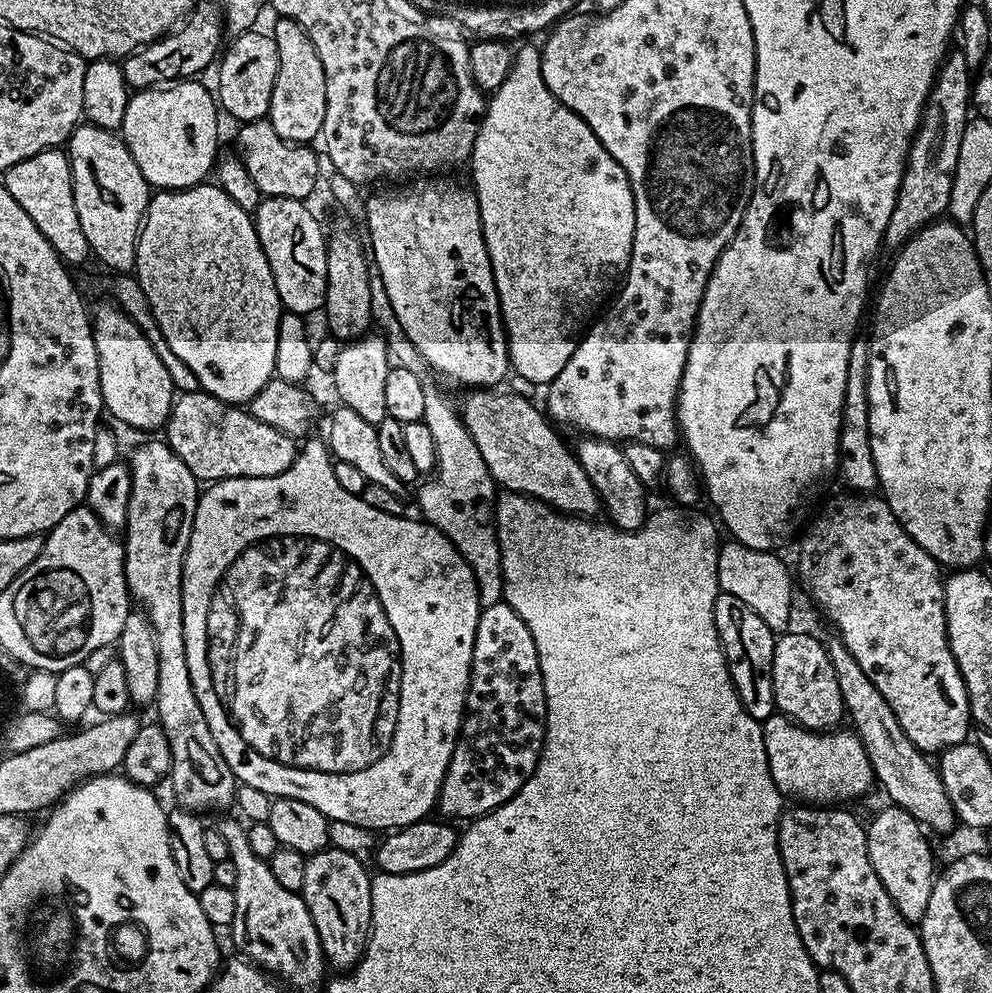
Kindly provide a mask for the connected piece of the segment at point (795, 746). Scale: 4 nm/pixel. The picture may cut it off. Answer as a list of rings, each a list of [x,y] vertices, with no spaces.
[[[787,718],[763,721],[762,727],[766,758],[781,793],[796,792],[800,802],[848,802],[844,800],[856,800],[860,792],[873,787],[872,769],[868,766],[868,755],[860,745],[859,736],[814,734],[813,729],[801,728]]]

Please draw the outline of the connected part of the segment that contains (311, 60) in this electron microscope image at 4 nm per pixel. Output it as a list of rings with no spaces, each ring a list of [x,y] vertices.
[[[283,18],[275,21],[277,24],[270,28],[270,35],[276,49],[278,50],[278,74],[274,78],[274,90],[270,98],[267,120],[278,130],[278,134],[284,140],[289,140],[292,144],[313,143],[312,139],[319,137],[324,130],[324,119],[326,118],[326,74],[322,70],[322,62],[318,58],[318,50],[314,50],[314,42],[298,26],[298,22],[285,20]]]

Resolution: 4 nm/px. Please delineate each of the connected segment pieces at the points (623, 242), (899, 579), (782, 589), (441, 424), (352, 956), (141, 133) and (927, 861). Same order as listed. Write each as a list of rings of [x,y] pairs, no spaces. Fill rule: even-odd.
[[[516,48],[512,58],[512,68],[506,74],[502,86],[498,86],[496,91],[491,93],[487,101],[484,115],[480,122],[480,129],[476,135],[476,141],[472,147],[470,165],[472,164],[471,187],[476,194],[476,201],[480,207],[480,217],[482,218],[482,234],[486,242],[486,250],[490,254],[492,263],[492,273],[494,274],[494,286],[498,290],[498,302],[500,312],[504,316],[504,330],[508,333],[508,363],[513,373],[517,372],[524,380],[529,380],[532,384],[547,386],[551,384],[558,374],[562,374],[562,366],[570,362],[570,354],[574,354],[578,343],[577,337],[585,331],[584,315],[591,308],[596,308],[604,300],[604,295],[608,291],[617,287],[618,281],[627,273],[628,260],[632,257],[632,243],[634,242],[634,194],[630,182],[626,178],[626,172],[610,154],[602,142],[566,106],[562,106],[550,94],[546,82],[540,73],[539,51],[527,52],[524,48]]]
[[[847,495],[830,501],[817,514],[816,521],[808,528],[808,533],[804,537],[802,537],[803,535],[799,537],[799,540],[801,539],[799,583],[800,580],[804,583],[804,588],[812,595],[813,602],[820,604],[821,610],[828,615],[829,622],[836,627],[835,635],[846,646],[846,650],[850,650],[850,654],[854,656],[854,662],[858,662],[858,666],[862,666],[862,670],[866,670],[866,678],[870,678],[870,682],[874,682],[874,686],[878,686],[882,698],[886,698],[886,702],[890,702],[890,710],[894,710],[894,718],[898,718],[898,726],[902,726],[902,730],[906,730],[906,738],[910,738],[910,742],[914,742],[914,746],[918,746],[918,750],[922,753],[945,752],[950,746],[958,746],[969,739],[968,724],[973,723],[973,718],[964,679],[958,670],[958,662],[948,645],[941,565],[930,554],[926,554],[926,550],[922,550],[922,546],[918,546],[918,542],[914,542],[914,538],[910,538],[910,534],[906,534],[902,522],[898,522],[898,518],[894,518],[894,510],[890,510],[890,506],[879,495]]]
[[[725,543],[718,554],[718,582],[721,592],[734,594],[734,598],[746,602],[746,606],[750,606],[750,610],[754,610],[754,614],[758,614],[758,618],[762,618],[762,622],[770,626],[773,634],[783,634],[789,631],[791,624],[788,623],[792,620],[792,580],[794,584],[794,576],[793,573],[792,576],[788,573],[787,566],[776,555],[775,551],[763,552],[747,548],[745,544]]]
[[[429,387],[426,391],[426,410],[424,411],[424,424],[430,429],[434,437],[434,450],[436,451],[436,467],[427,477],[428,480],[416,492],[416,500],[420,503],[419,515],[427,523],[434,525],[437,533],[446,534],[451,544],[462,554],[462,558],[470,566],[474,574],[474,582],[478,586],[478,602],[481,608],[489,608],[501,603],[504,598],[504,579],[502,578],[502,554],[496,537],[496,497],[498,485],[493,480],[486,462],[482,462],[482,454],[470,432],[466,430],[464,421],[455,407],[448,405],[447,400],[436,388]]]
[[[333,846],[305,859],[305,881],[301,896],[310,910],[325,961],[337,971],[355,967],[367,948],[372,927],[372,885],[367,866],[360,858]]]
[[[196,78],[181,80],[175,84],[161,86],[158,88],[143,88],[136,90],[129,95],[128,105],[126,106],[126,118],[122,118],[122,126],[119,131],[122,133],[124,145],[130,150],[130,154],[134,154],[134,162],[138,162],[138,170],[142,170],[142,178],[146,178],[146,182],[156,190],[171,190],[173,188],[193,188],[195,184],[203,184],[209,179],[208,171],[213,171],[214,165],[217,163],[216,147],[220,144],[220,120],[216,117],[218,113],[218,100],[215,95],[212,96],[206,89],[200,85],[201,81]]]
[[[887,807],[866,824],[870,862],[874,866],[874,874],[878,874],[882,886],[886,886],[886,894],[890,894],[894,906],[898,906],[902,918],[918,922],[926,914],[938,867],[932,861],[932,848],[924,837],[926,832],[921,824],[906,810]]]

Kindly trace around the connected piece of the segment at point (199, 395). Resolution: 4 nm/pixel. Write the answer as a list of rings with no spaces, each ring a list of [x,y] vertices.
[[[203,390],[182,392],[173,399],[162,436],[200,482],[277,476],[296,461],[298,451],[293,437],[266,426],[266,422],[258,422],[243,407],[224,404]]]

